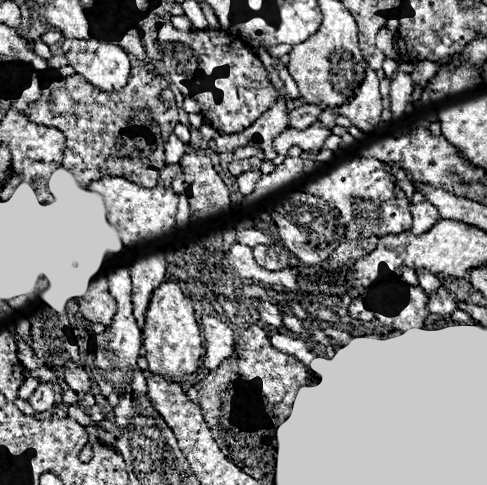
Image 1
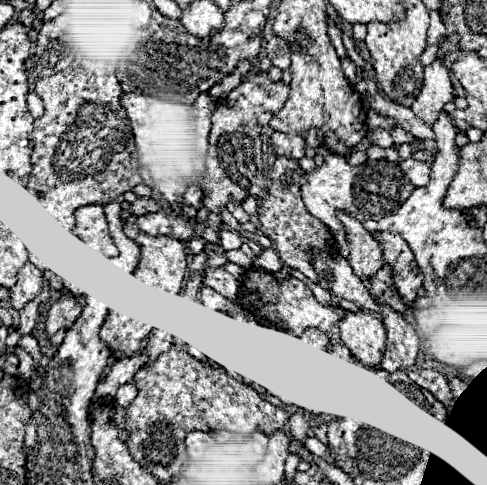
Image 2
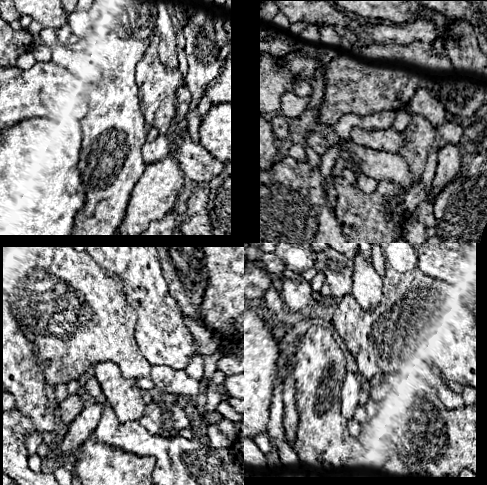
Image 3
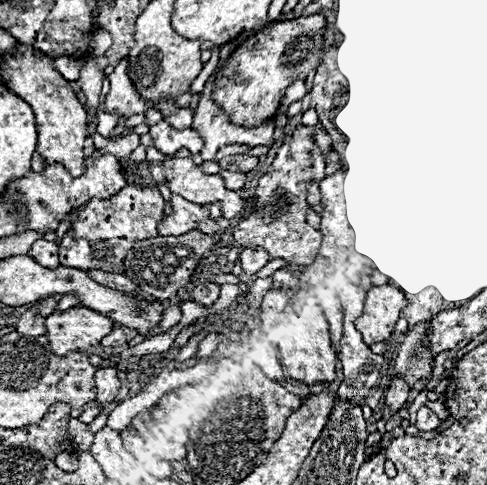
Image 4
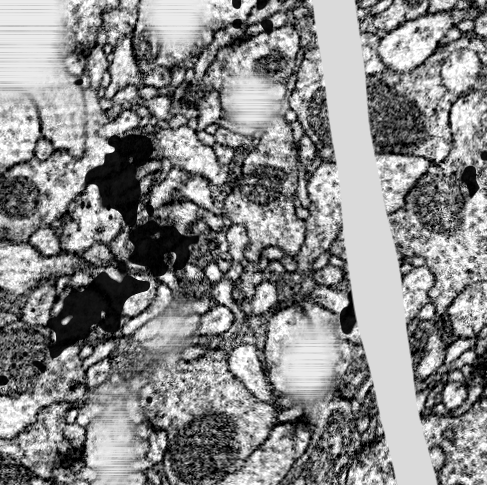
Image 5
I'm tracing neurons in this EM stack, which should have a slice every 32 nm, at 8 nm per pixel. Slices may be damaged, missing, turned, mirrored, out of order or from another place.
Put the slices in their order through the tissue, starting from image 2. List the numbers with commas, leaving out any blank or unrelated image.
2, 3, 5, 4, 1

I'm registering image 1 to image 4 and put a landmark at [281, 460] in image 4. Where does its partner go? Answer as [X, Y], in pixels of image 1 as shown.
[207, 451]

